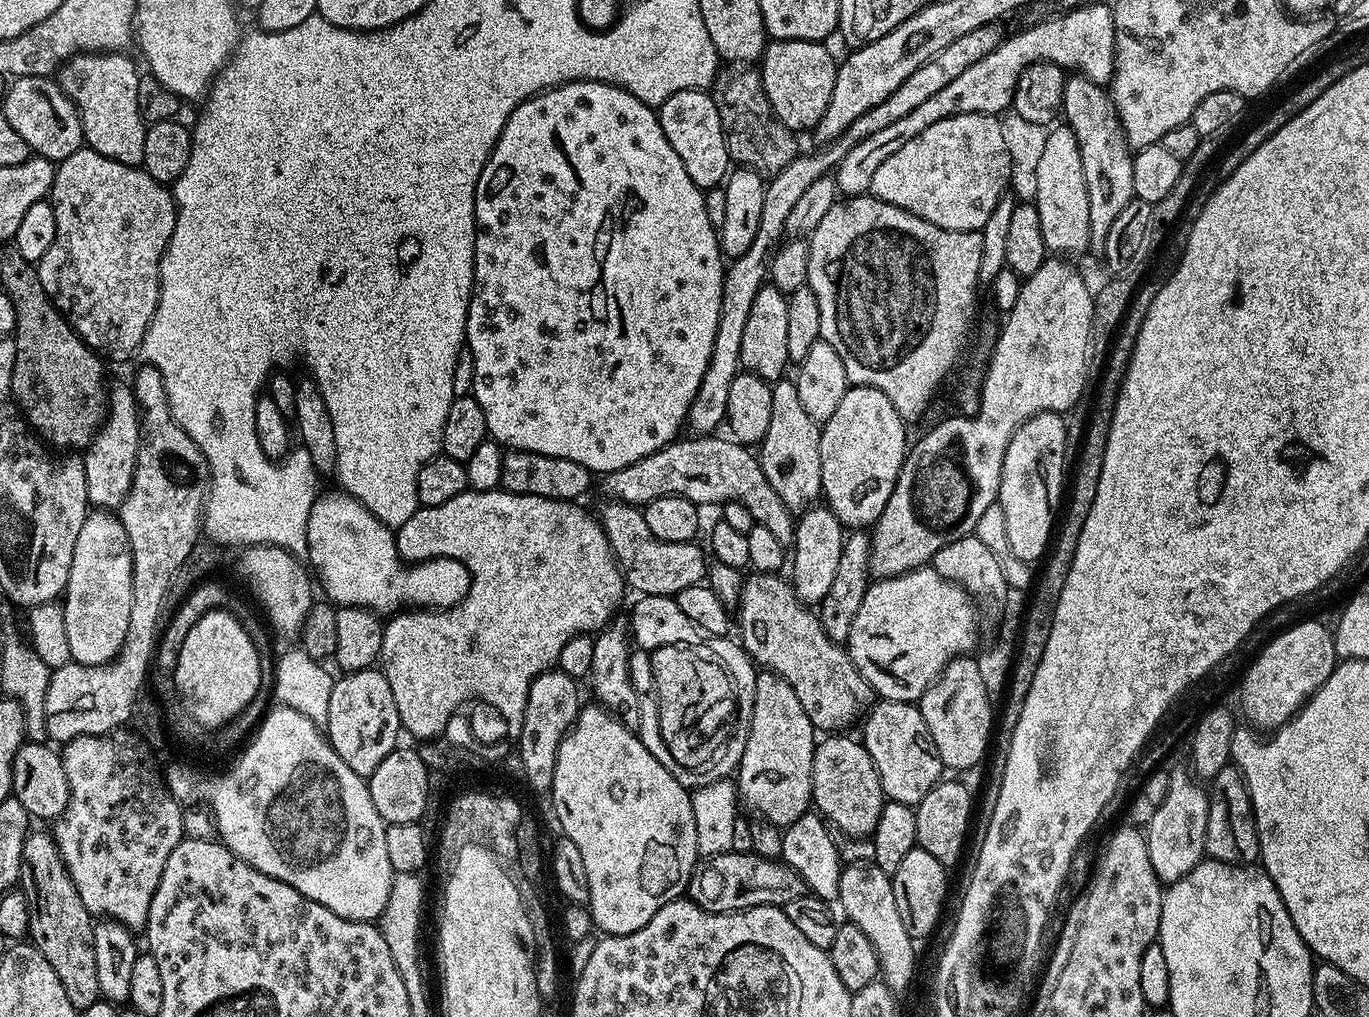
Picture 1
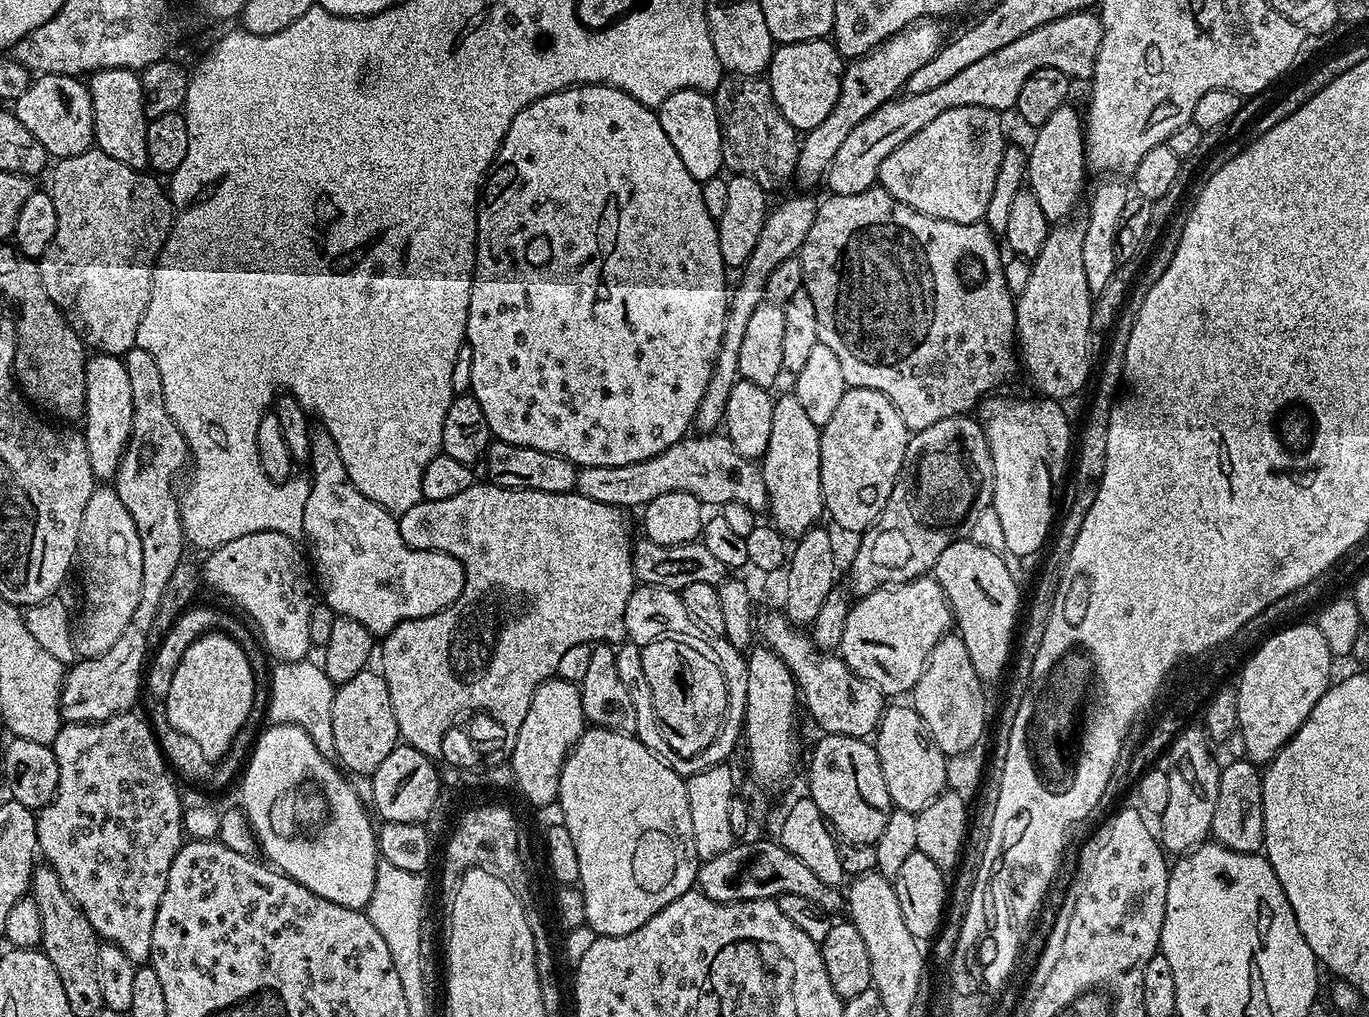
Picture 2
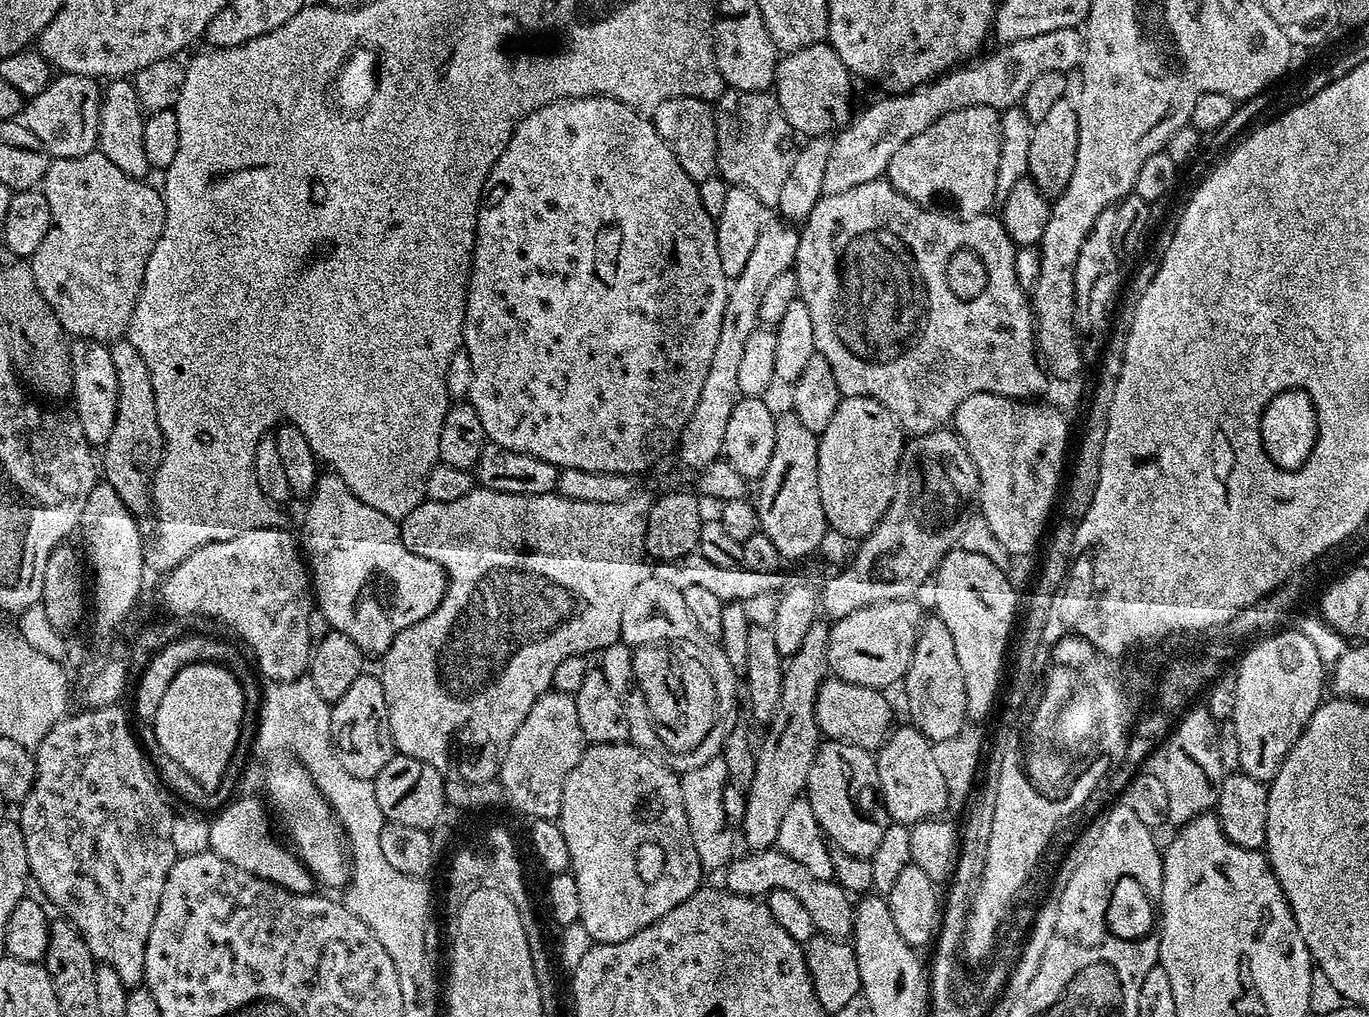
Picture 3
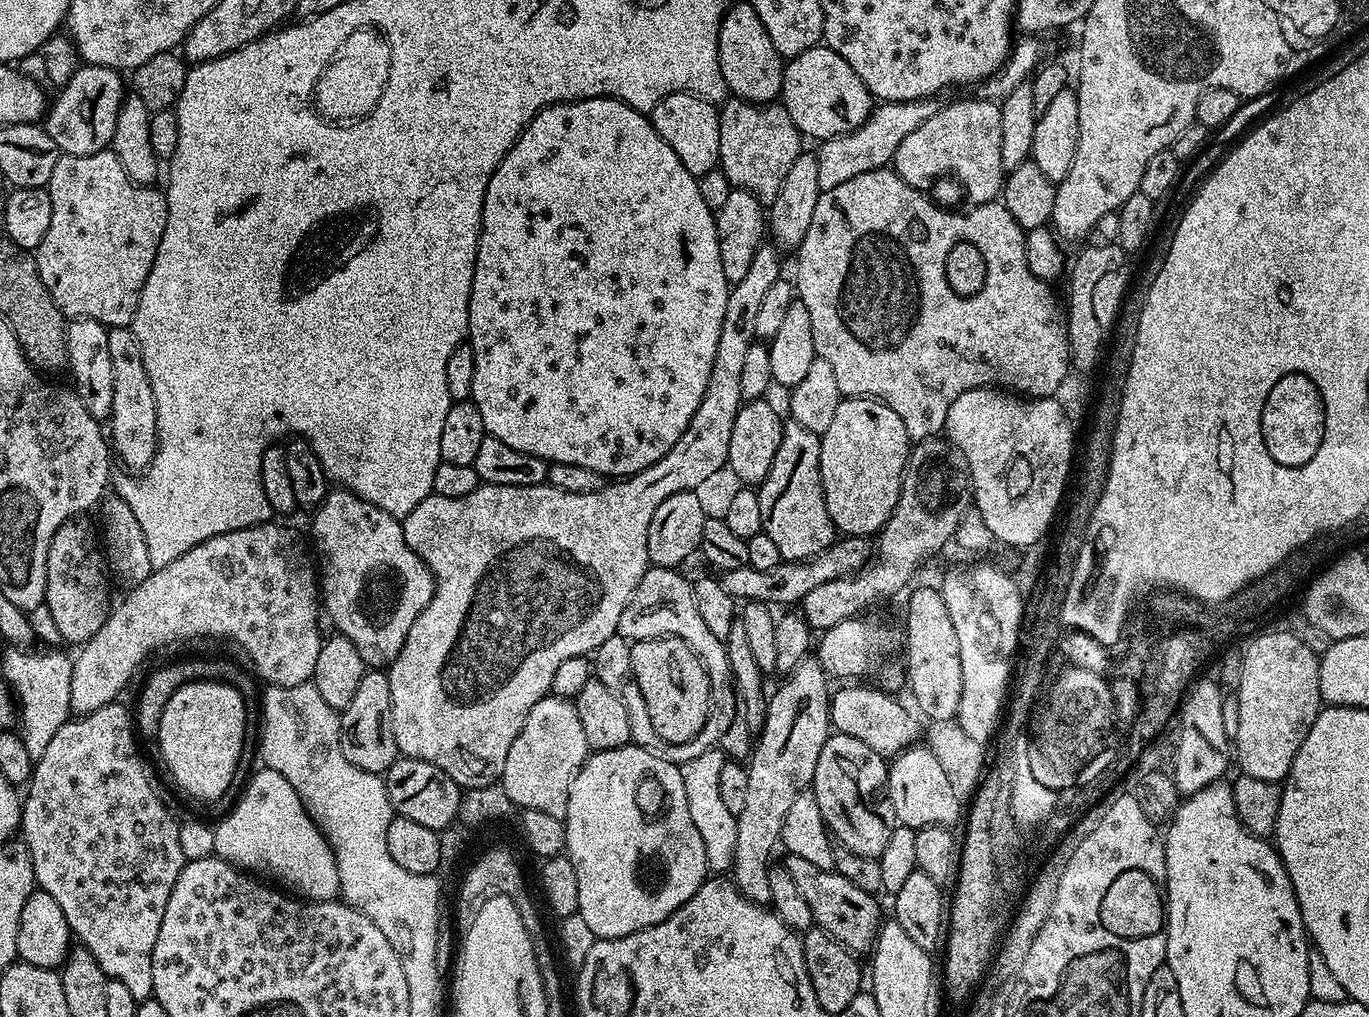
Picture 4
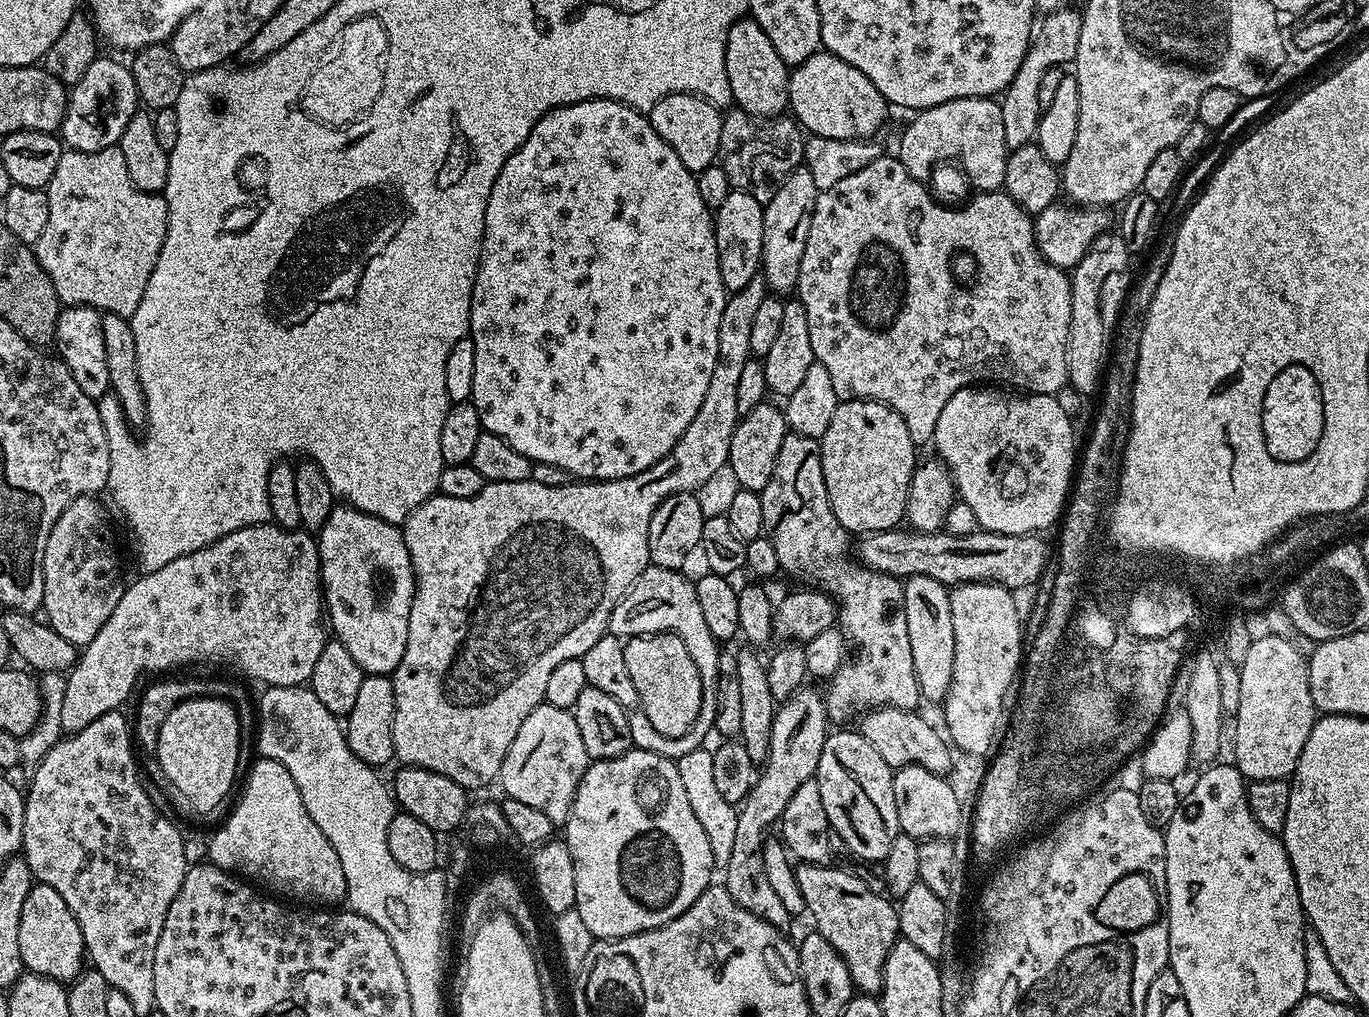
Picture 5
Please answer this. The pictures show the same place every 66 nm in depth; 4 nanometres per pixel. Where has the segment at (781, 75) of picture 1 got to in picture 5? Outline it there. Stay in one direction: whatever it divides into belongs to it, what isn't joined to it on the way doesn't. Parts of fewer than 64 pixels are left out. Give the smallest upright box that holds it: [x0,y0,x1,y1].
[788,52,890,140]

